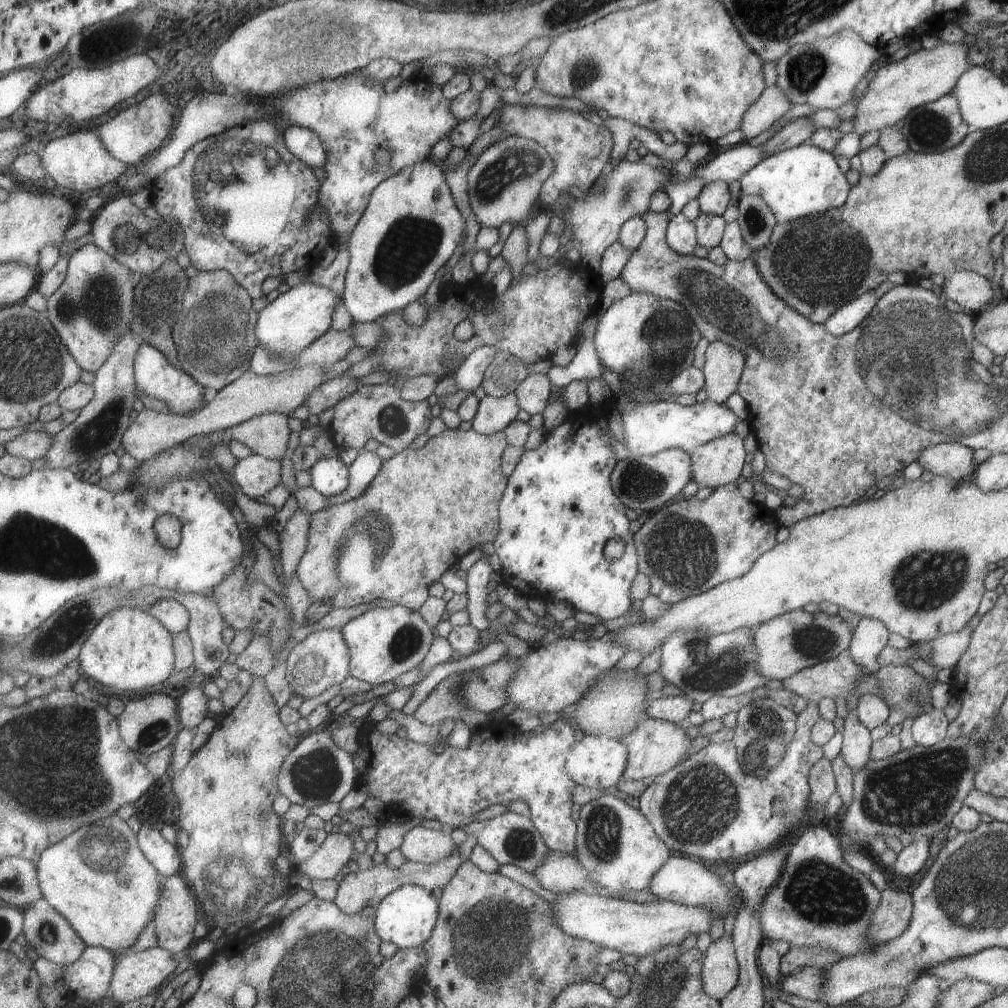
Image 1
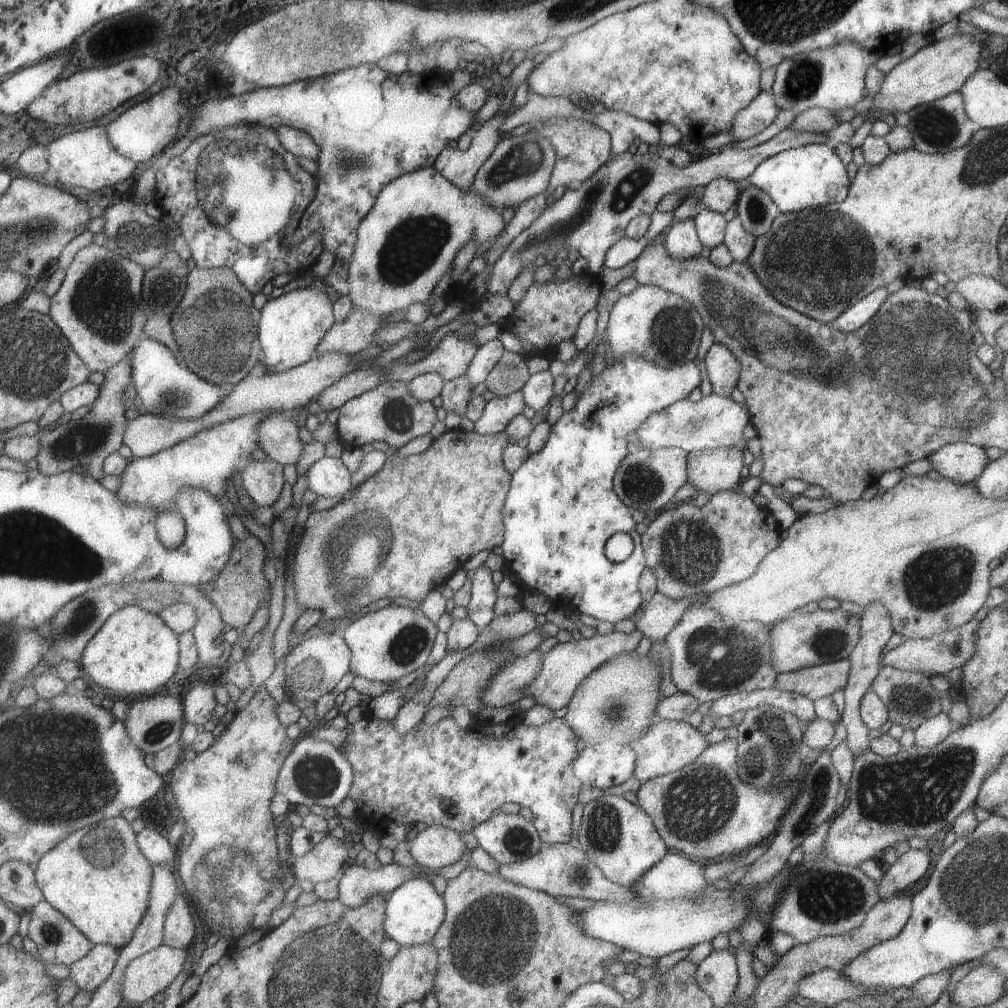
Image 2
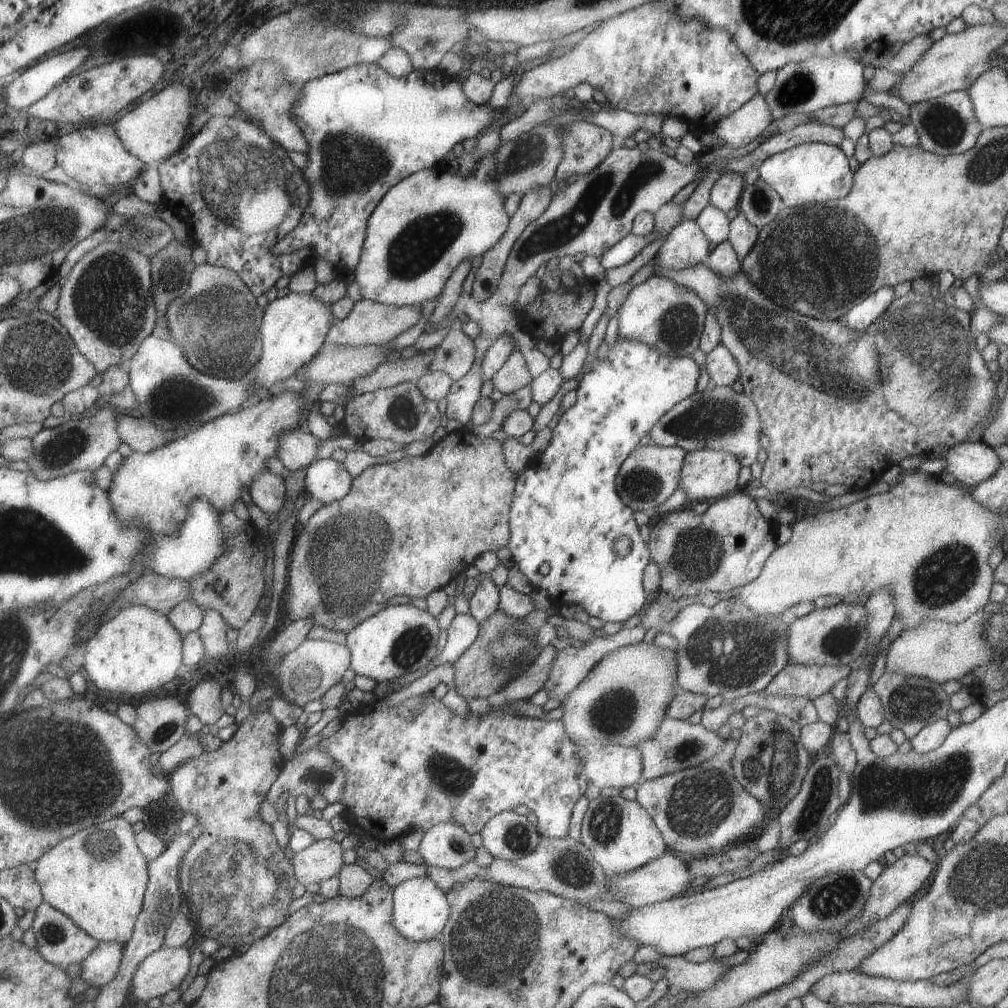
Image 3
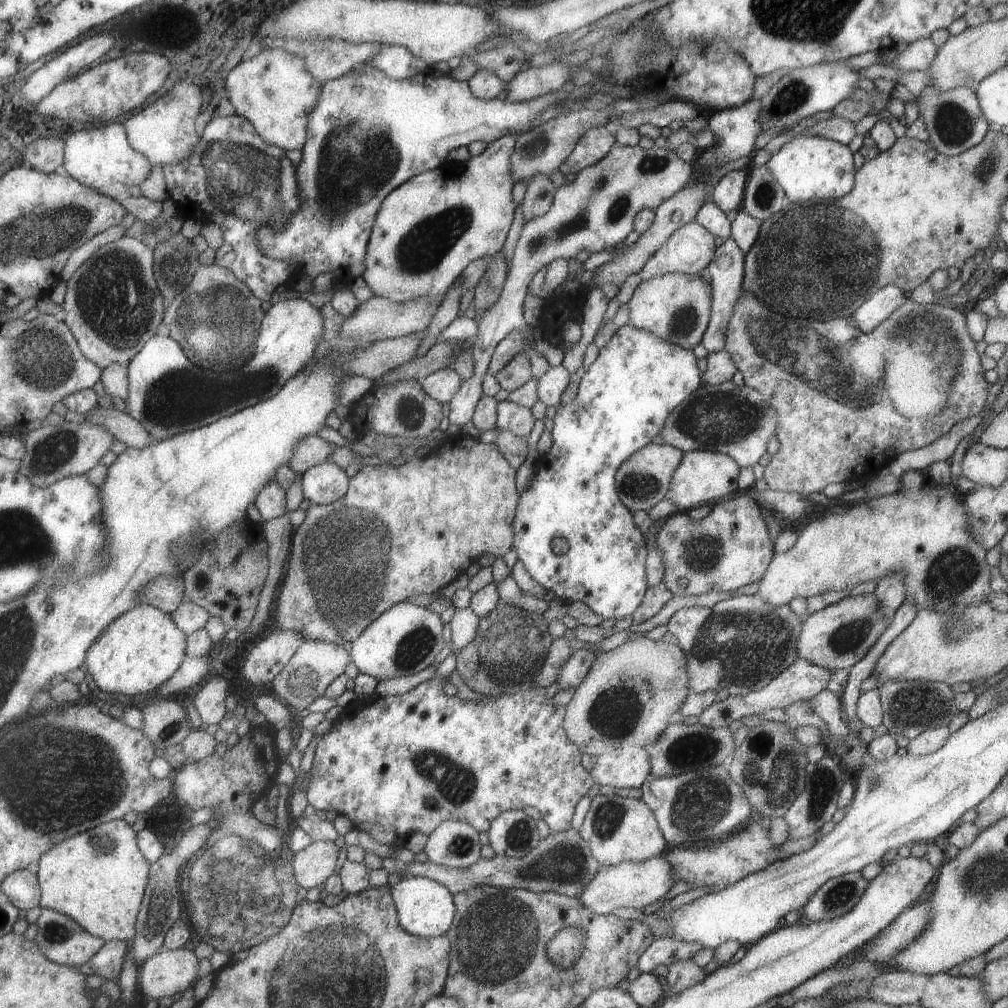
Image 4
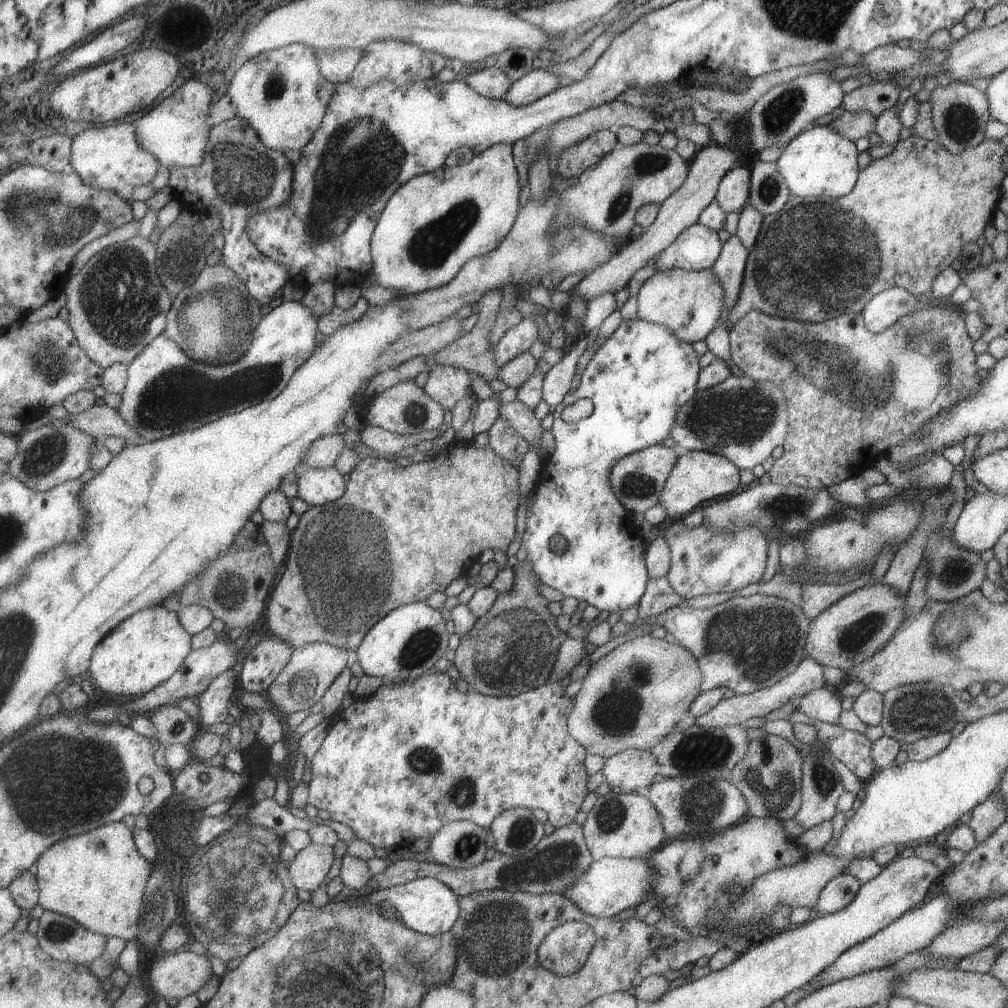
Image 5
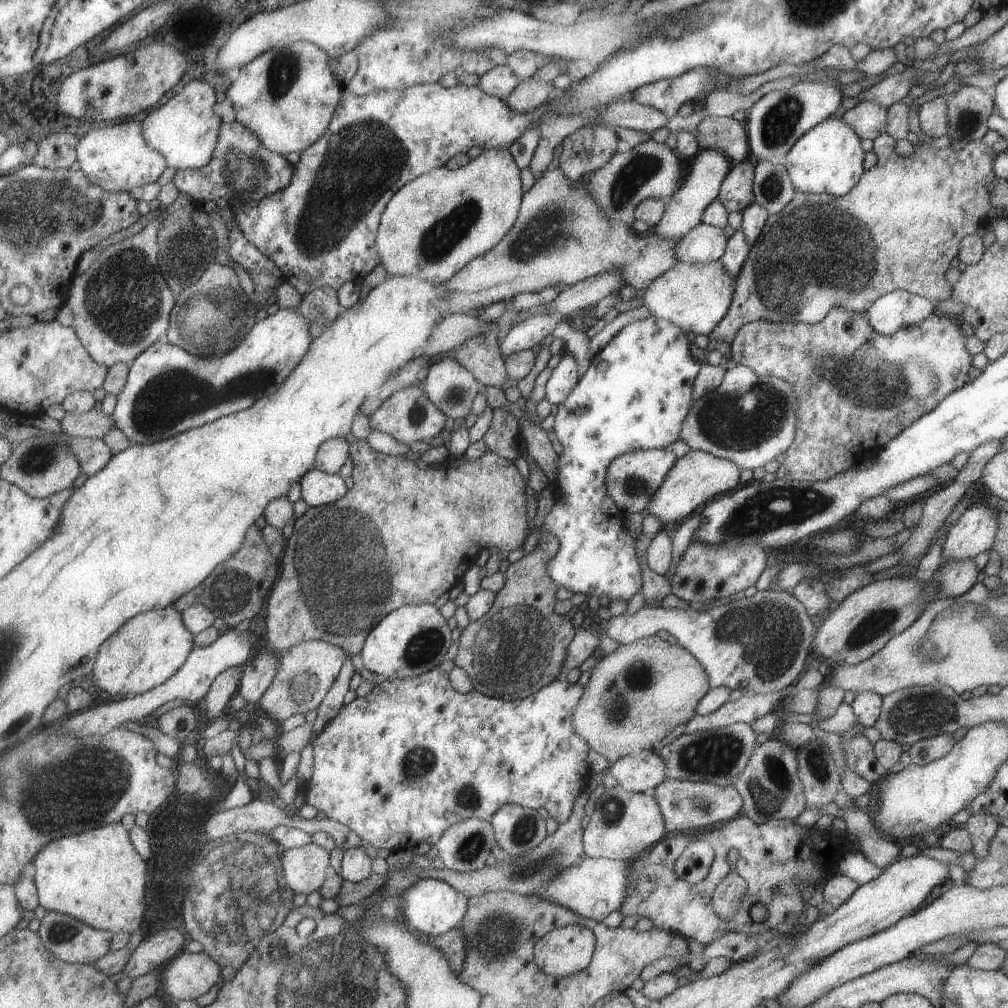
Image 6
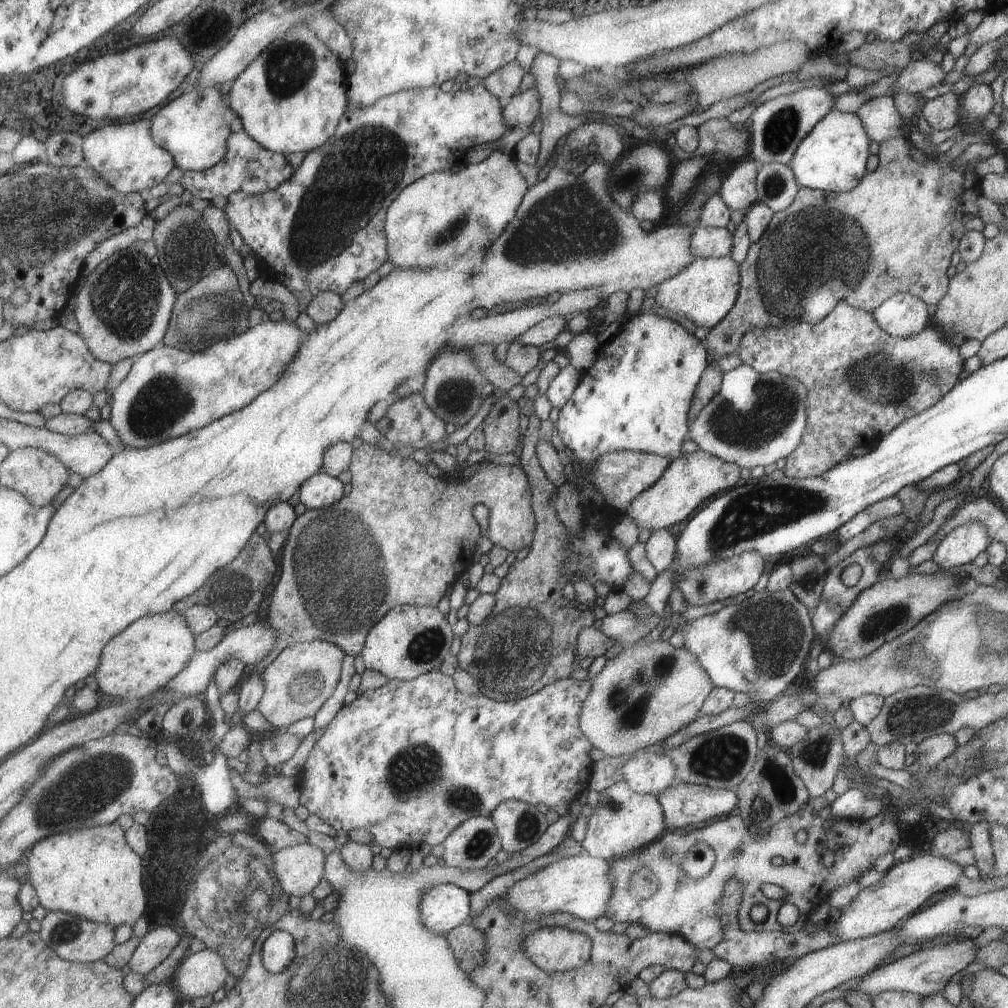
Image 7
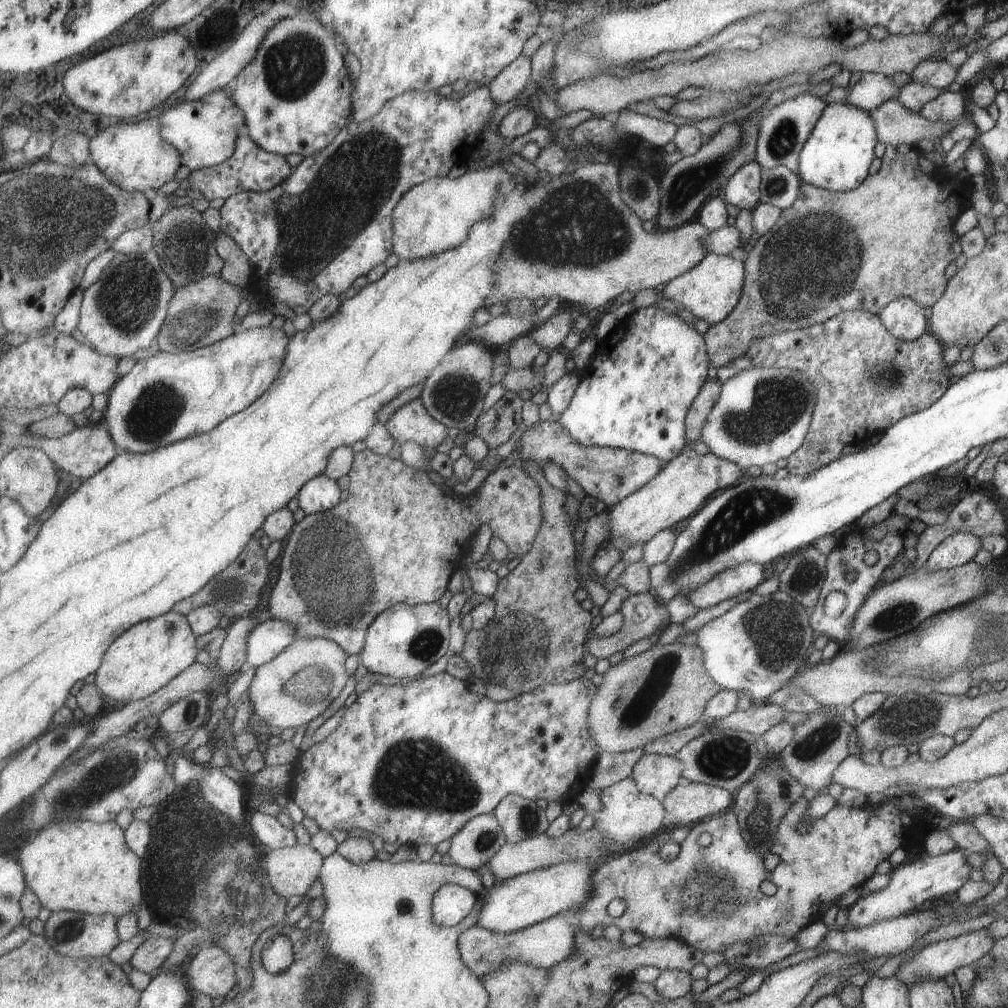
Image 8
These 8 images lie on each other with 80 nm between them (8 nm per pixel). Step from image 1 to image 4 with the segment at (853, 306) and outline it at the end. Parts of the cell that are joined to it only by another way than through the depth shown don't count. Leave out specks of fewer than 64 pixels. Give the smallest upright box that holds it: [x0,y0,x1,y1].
[853,284,905,333]

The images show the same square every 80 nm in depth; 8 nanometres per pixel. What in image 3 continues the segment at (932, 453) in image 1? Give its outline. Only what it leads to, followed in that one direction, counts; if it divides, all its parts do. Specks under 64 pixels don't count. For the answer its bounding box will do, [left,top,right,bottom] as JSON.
[945,440,1001,488]

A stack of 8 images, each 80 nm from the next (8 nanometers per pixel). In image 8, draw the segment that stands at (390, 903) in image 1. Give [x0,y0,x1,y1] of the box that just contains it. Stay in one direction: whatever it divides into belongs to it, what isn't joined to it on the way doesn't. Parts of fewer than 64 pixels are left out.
[434,883,478,927]

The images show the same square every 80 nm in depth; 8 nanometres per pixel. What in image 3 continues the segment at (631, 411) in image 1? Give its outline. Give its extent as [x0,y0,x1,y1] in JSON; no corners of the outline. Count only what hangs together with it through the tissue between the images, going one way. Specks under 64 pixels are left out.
[648,386,762,466]

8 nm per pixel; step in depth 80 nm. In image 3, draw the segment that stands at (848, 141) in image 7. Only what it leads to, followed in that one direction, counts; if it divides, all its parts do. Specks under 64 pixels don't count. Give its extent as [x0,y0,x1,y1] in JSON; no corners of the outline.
[758,143,853,207]

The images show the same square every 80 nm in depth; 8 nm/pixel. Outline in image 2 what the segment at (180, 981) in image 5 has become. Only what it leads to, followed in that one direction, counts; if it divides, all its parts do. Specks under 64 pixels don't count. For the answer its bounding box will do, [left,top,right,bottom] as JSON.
[125,944,189,1006]

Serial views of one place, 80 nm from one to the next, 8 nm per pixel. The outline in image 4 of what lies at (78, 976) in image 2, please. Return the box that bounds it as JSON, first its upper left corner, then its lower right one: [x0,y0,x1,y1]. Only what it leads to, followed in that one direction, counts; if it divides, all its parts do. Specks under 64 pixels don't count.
[91,941,131,983]

